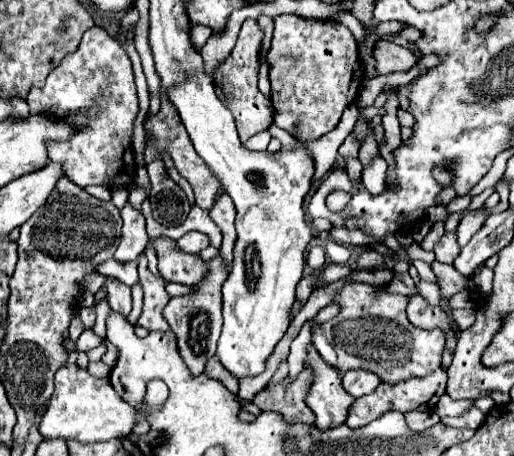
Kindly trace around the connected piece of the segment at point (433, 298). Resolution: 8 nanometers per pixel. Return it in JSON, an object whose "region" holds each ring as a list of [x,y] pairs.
{"region":[[[419,282],[417,284],[417,290],[419,294],[423,296],[423,300],[427,300],[427,304],[431,306],[441,306],[441,290],[437,284],[431,284],[431,282]]]}

